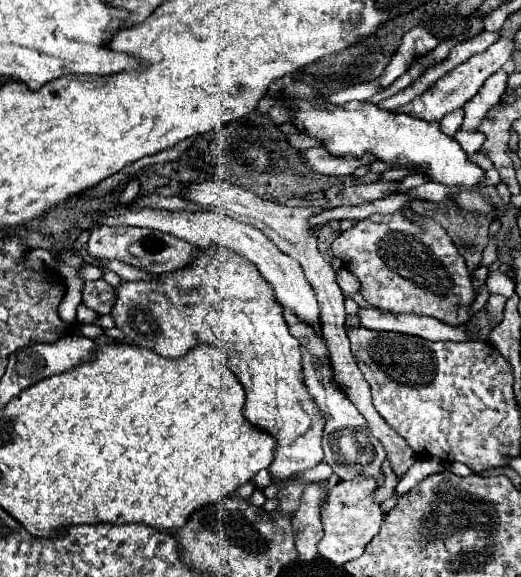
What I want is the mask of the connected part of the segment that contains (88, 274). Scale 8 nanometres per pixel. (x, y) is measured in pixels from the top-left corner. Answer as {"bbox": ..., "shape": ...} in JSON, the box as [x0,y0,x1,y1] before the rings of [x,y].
{"bbox":[78,265,102,281],"shape":[[[82,265],[78,269],[78,277],[82,281],[92,281],[92,279],[100,279],[102,277],[102,271],[98,267],[92,267],[92,265]]]}

